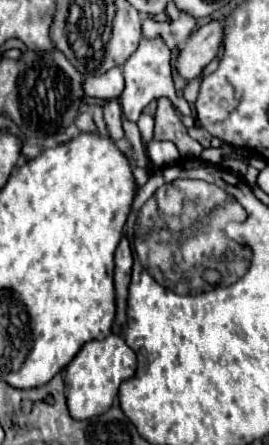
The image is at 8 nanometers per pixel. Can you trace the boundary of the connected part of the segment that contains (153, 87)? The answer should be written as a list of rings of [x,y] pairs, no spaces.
[[[142,39],[140,47],[130,55],[130,59],[124,63],[122,71],[124,71],[124,79],[126,79],[126,89],[120,95],[120,105],[124,111],[124,117],[128,121],[138,121],[142,109],[160,97],[167,97],[171,100],[177,110],[183,114],[190,116],[191,107],[184,97],[176,95],[174,82],[172,78],[172,65],[170,65],[170,49],[164,45],[162,39]]]

